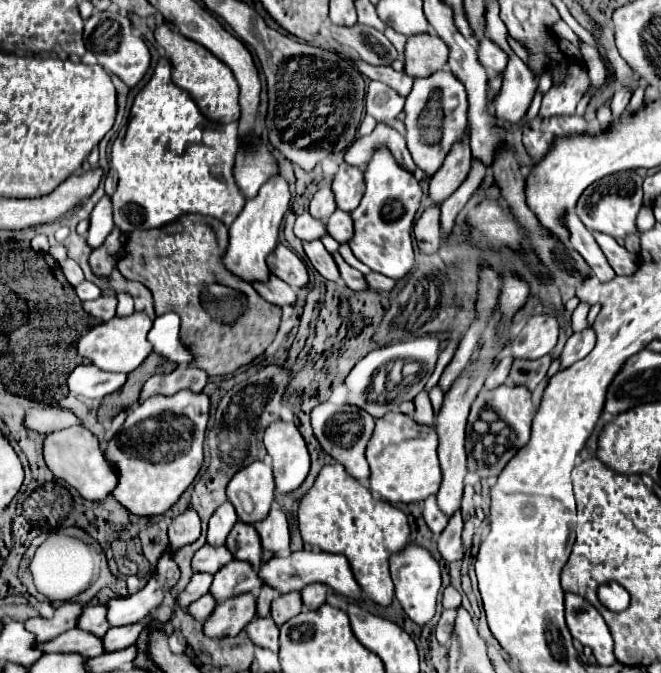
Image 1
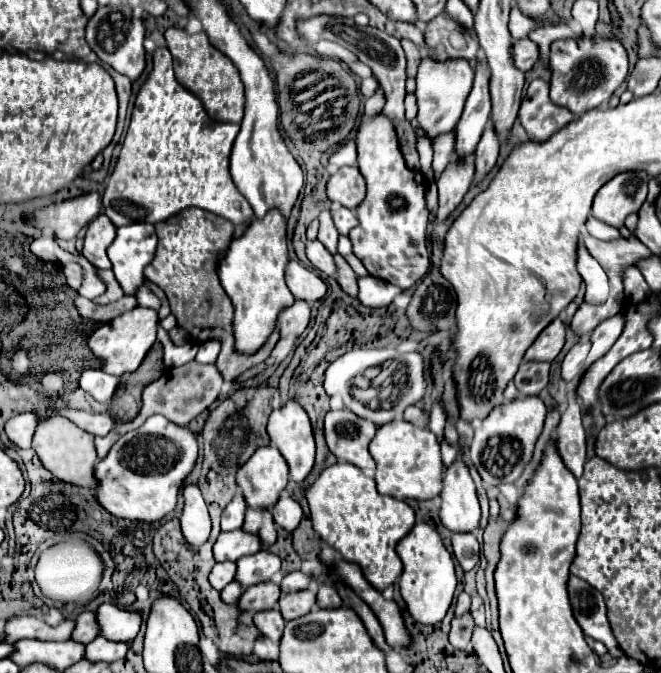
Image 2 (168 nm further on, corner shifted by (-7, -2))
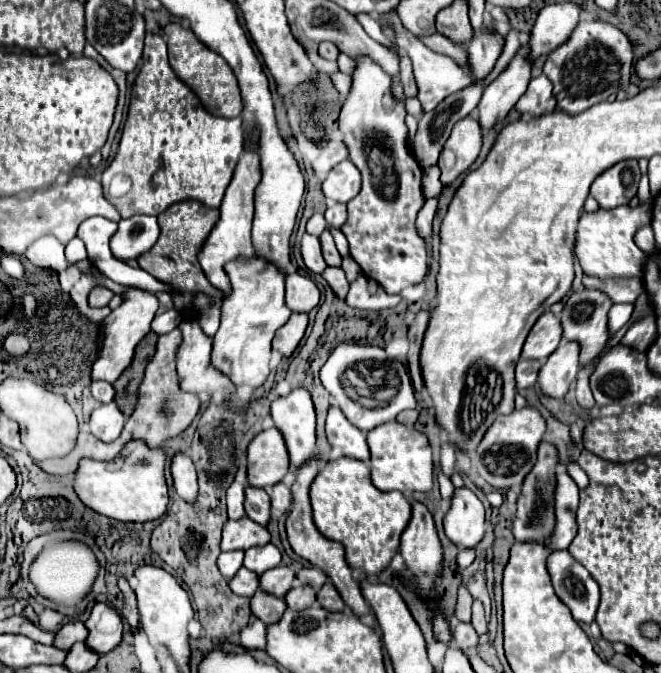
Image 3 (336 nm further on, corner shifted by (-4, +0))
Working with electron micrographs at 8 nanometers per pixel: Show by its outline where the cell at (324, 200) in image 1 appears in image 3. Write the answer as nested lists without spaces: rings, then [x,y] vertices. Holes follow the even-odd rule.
[[[325,230],[319,240],[321,240],[321,250],[323,250],[323,258],[325,258],[327,266],[341,266],[341,256],[335,248],[335,242],[333,242],[333,236],[329,234],[329,230]]]

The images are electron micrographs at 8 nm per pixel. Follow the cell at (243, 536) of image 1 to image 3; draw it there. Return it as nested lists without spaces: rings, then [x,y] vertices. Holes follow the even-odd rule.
[[[247,486],[245,488],[245,512],[247,512],[247,516],[257,524],[267,526],[269,510],[271,510],[271,502],[269,502],[267,490]]]

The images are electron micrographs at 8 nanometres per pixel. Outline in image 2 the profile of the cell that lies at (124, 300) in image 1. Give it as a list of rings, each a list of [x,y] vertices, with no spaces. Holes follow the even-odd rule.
[[[130,224],[118,228],[118,236],[108,248],[108,258],[116,280],[126,296],[134,296],[144,282],[142,270],[156,250],[156,232],[150,224]]]

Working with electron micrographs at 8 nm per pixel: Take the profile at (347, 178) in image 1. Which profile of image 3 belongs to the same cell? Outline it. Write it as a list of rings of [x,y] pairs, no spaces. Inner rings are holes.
[[[351,160],[339,162],[323,182],[325,198],[347,204],[361,190],[361,174]]]

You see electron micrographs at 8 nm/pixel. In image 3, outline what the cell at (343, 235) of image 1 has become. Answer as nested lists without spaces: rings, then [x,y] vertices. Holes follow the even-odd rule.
[[[331,202],[325,210],[325,218],[329,222],[329,226],[335,226],[335,228],[341,228],[347,220],[347,206],[345,204],[339,204],[339,202]]]

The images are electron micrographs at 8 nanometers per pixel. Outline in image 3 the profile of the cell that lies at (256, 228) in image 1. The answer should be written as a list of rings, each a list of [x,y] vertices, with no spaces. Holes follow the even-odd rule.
[[[251,258],[251,260],[235,260],[227,264],[227,274],[231,278],[233,292],[229,298],[223,300],[221,308],[221,326],[213,336],[213,350],[211,350],[211,366],[225,376],[231,378],[235,386],[251,386],[259,388],[269,376],[269,358],[271,358],[271,340],[275,332],[289,320],[291,310],[285,306],[285,274],[279,272],[273,264]]]

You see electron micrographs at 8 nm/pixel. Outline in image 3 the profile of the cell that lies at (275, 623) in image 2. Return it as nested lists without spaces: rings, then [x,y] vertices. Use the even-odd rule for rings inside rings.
[[[257,590],[255,596],[251,598],[251,612],[263,620],[265,624],[273,624],[277,622],[283,612],[285,612],[287,604],[285,604],[285,598],[277,598],[269,592],[263,592],[263,590]]]

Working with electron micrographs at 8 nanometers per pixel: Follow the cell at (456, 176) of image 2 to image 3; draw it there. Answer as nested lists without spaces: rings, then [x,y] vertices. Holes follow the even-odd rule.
[[[469,114],[455,124],[437,164],[441,168],[443,184],[451,184],[461,172],[465,172],[477,160],[481,150],[481,138],[483,132],[475,114]]]

